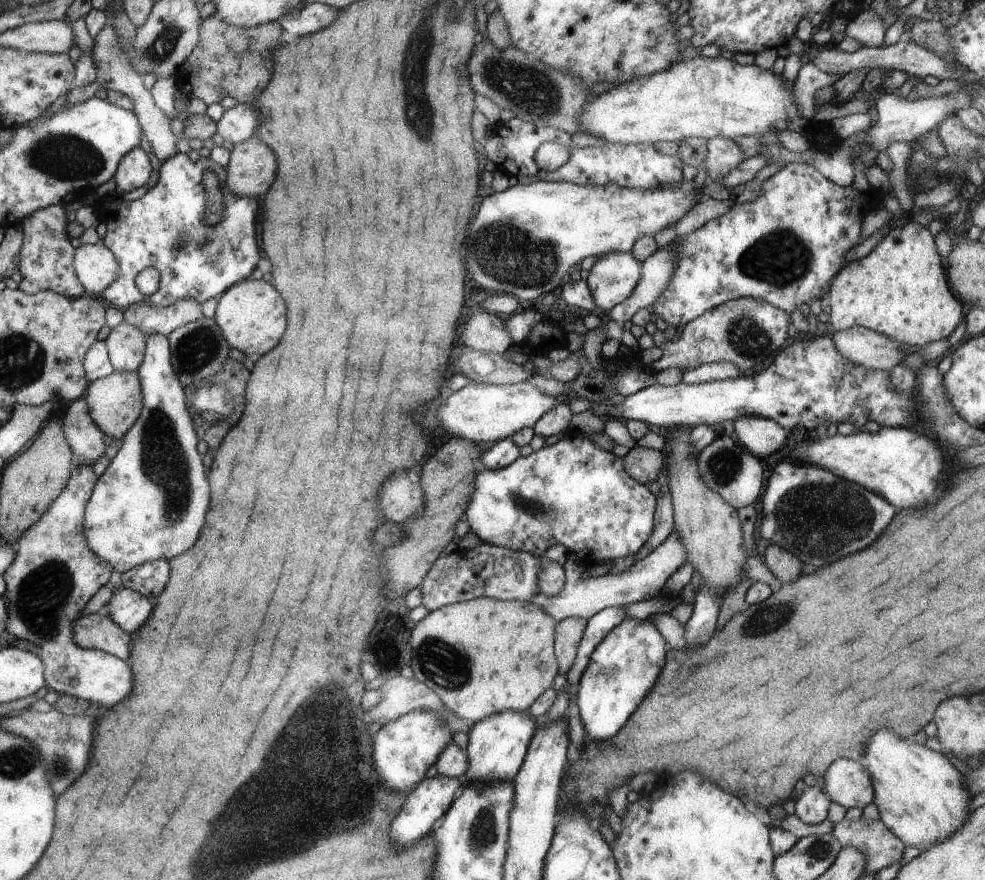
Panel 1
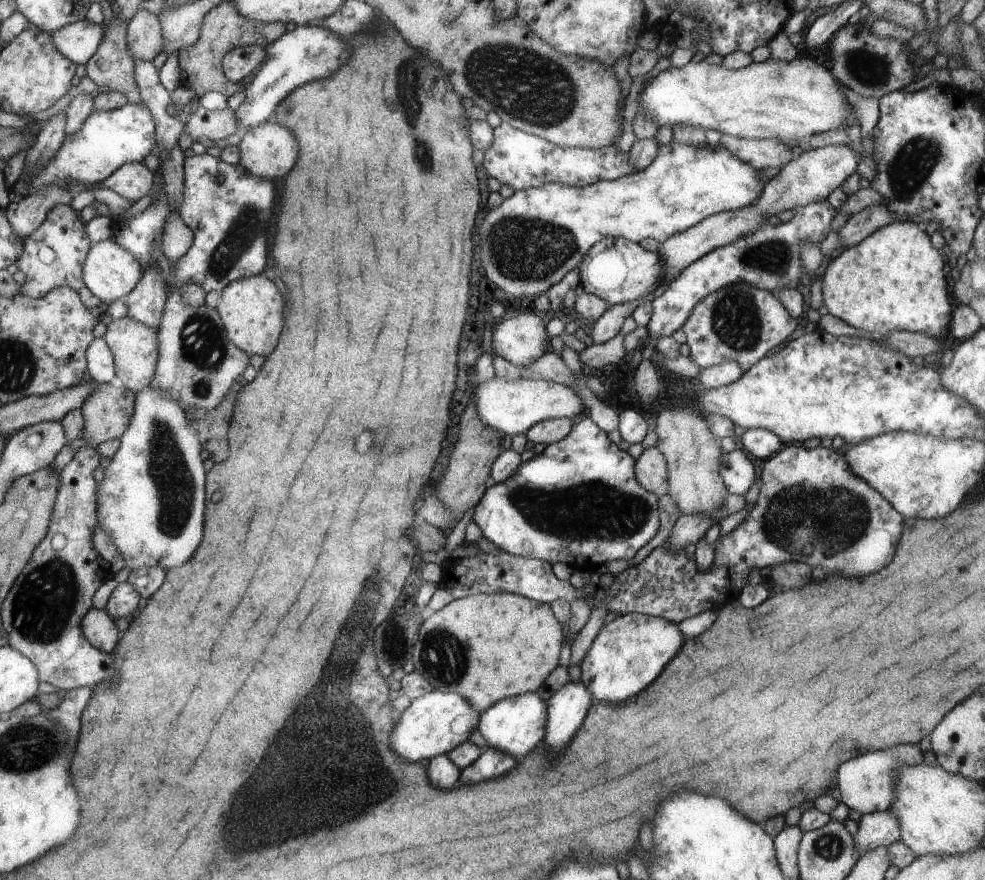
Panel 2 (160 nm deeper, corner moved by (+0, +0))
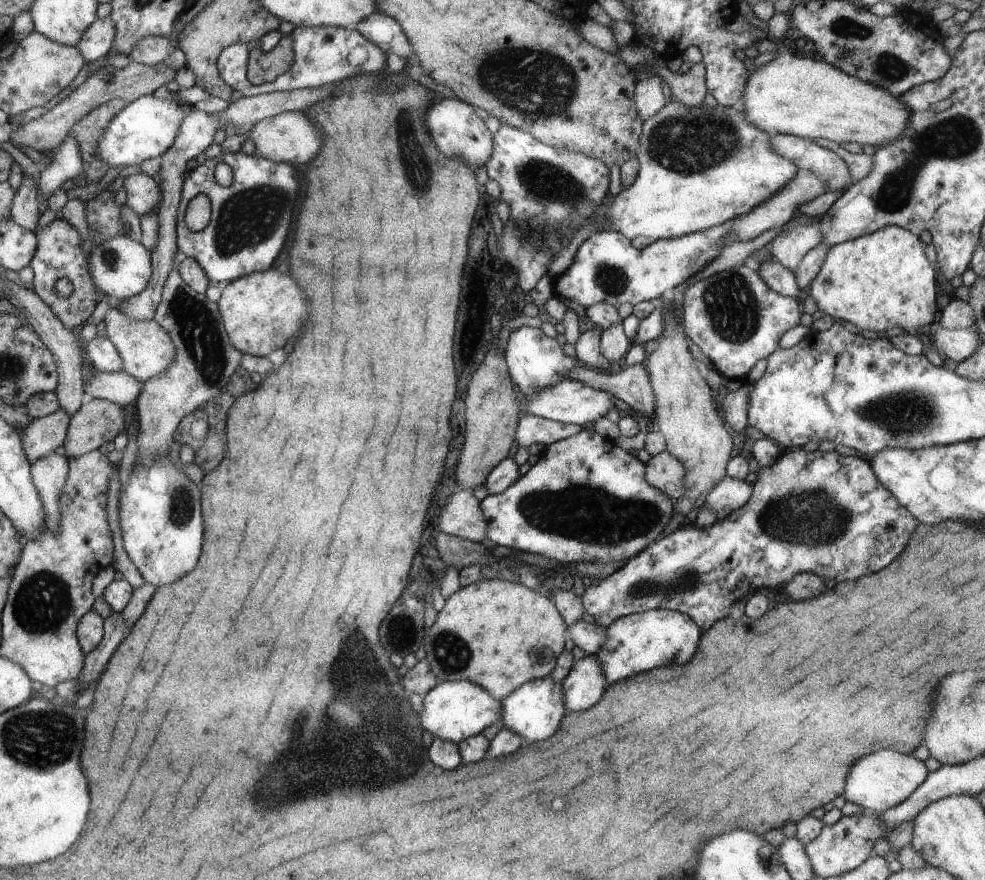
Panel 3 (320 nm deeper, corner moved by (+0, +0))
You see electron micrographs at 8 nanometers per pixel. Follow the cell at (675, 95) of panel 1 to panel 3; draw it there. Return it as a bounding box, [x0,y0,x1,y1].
[739,48,911,147]

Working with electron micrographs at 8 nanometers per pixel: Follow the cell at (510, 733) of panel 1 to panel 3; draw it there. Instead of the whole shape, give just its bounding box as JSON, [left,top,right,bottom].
[500,675,567,744]

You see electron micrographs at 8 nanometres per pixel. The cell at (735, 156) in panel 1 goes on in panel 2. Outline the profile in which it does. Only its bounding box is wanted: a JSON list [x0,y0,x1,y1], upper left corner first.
[719,134,795,170]

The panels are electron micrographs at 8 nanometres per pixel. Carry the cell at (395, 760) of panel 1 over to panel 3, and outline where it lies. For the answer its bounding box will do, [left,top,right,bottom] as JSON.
[421,680,502,744]

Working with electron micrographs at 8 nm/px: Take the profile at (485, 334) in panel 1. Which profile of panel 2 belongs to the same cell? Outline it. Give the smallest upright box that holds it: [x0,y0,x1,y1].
[491,310,546,367]

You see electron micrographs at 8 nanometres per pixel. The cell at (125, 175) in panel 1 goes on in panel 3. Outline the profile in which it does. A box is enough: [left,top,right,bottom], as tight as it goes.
[123,173,161,216]

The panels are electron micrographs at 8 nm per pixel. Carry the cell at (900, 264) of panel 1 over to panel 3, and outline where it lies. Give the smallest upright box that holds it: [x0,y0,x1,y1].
[808,225,938,333]

